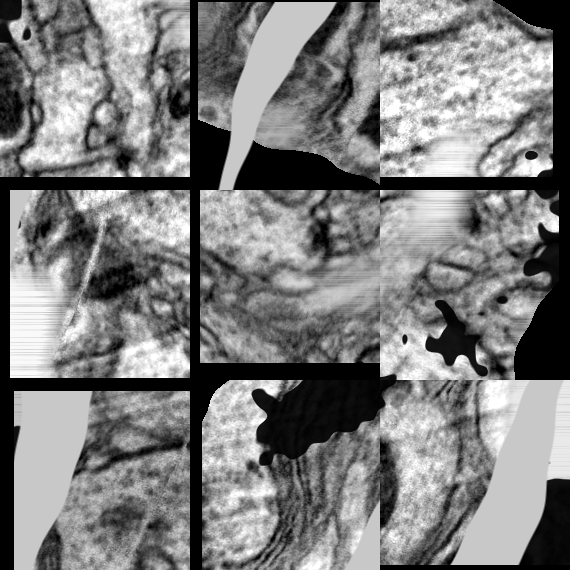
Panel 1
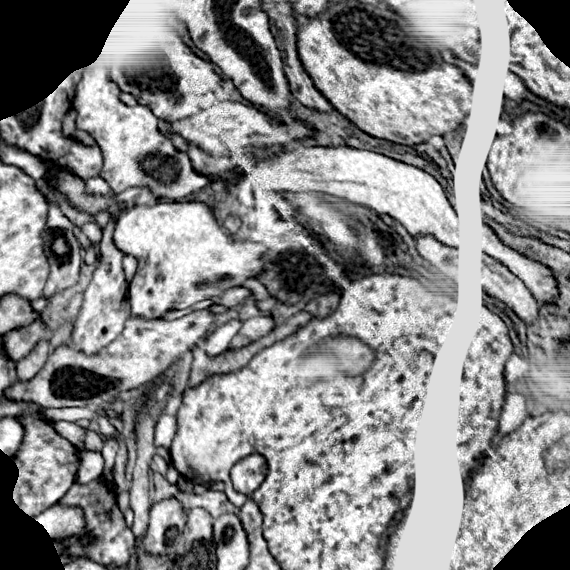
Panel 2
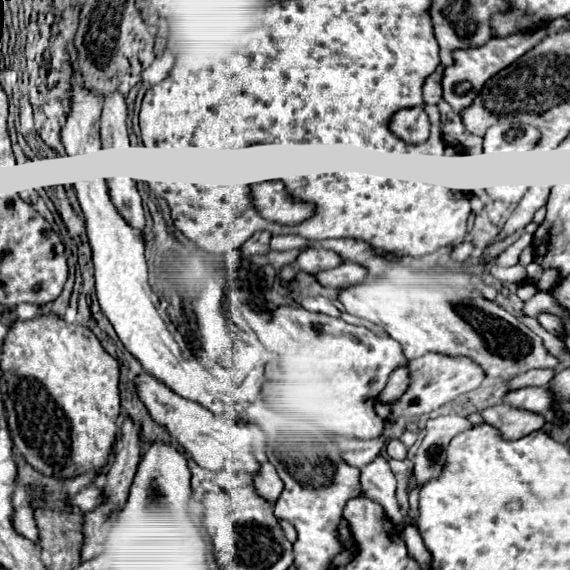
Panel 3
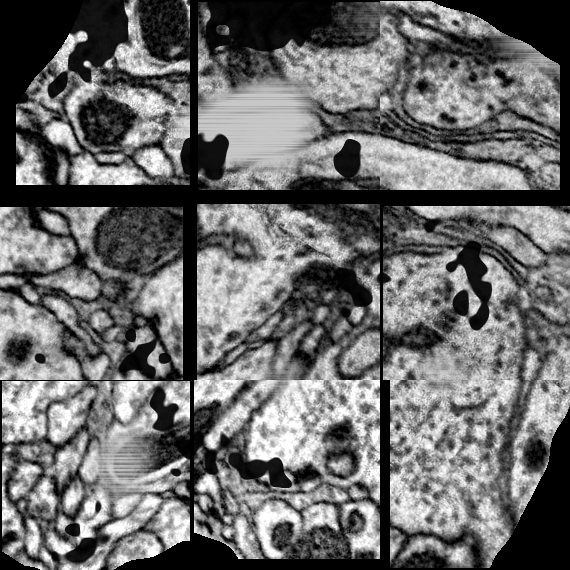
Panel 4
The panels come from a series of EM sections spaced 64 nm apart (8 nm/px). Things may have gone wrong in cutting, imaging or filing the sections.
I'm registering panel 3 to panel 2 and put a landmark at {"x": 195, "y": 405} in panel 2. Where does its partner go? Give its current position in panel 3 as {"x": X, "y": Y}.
{"x": 412, "y": 239}

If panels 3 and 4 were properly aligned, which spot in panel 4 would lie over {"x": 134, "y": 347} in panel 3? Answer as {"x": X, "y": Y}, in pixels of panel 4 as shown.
{"x": 337, "y": 136}

